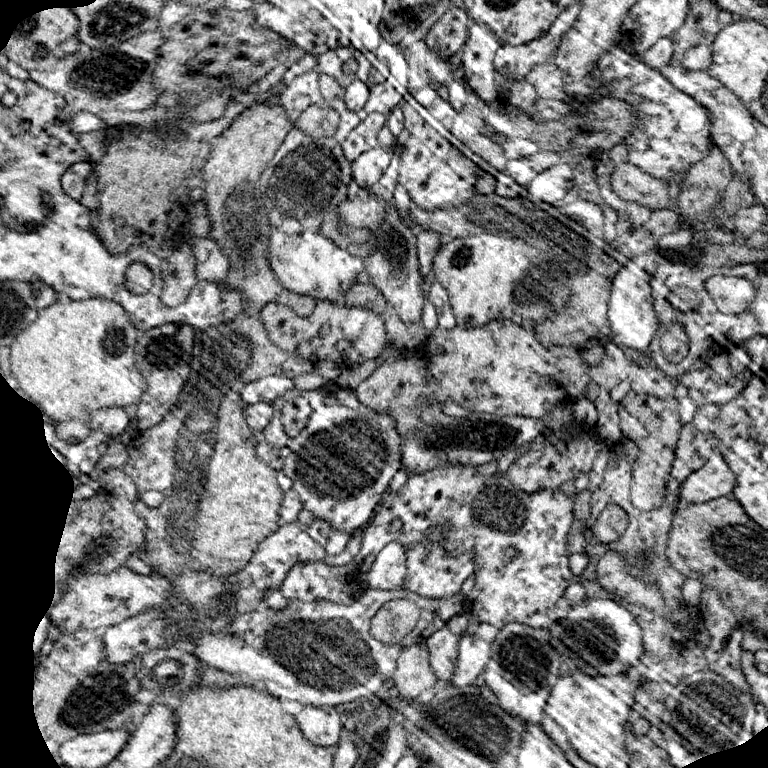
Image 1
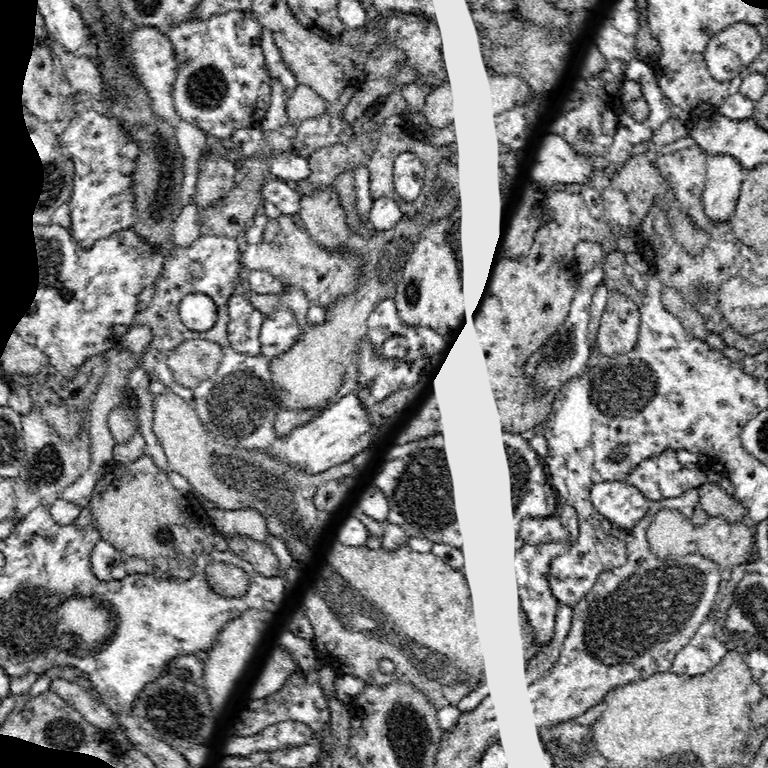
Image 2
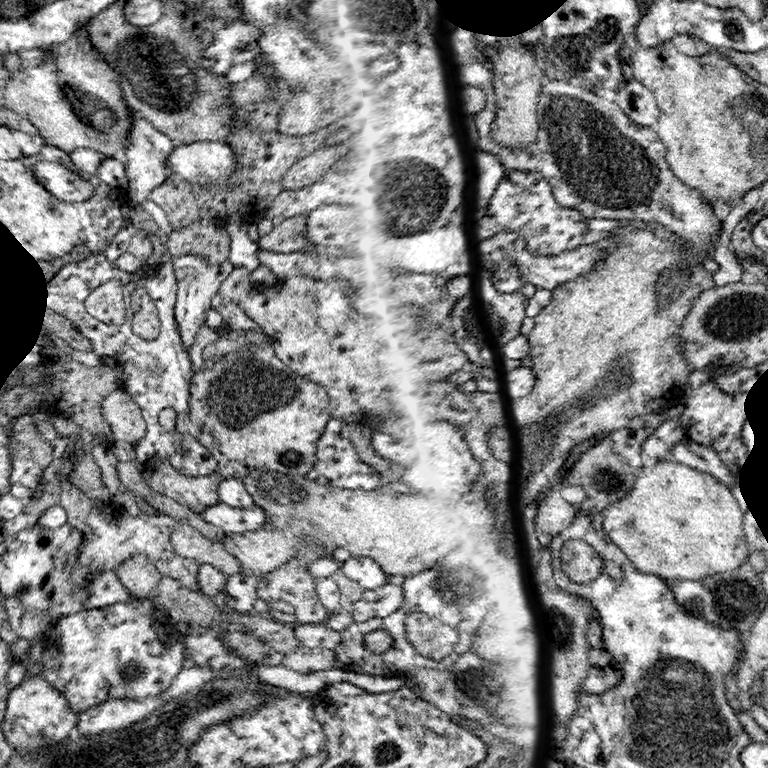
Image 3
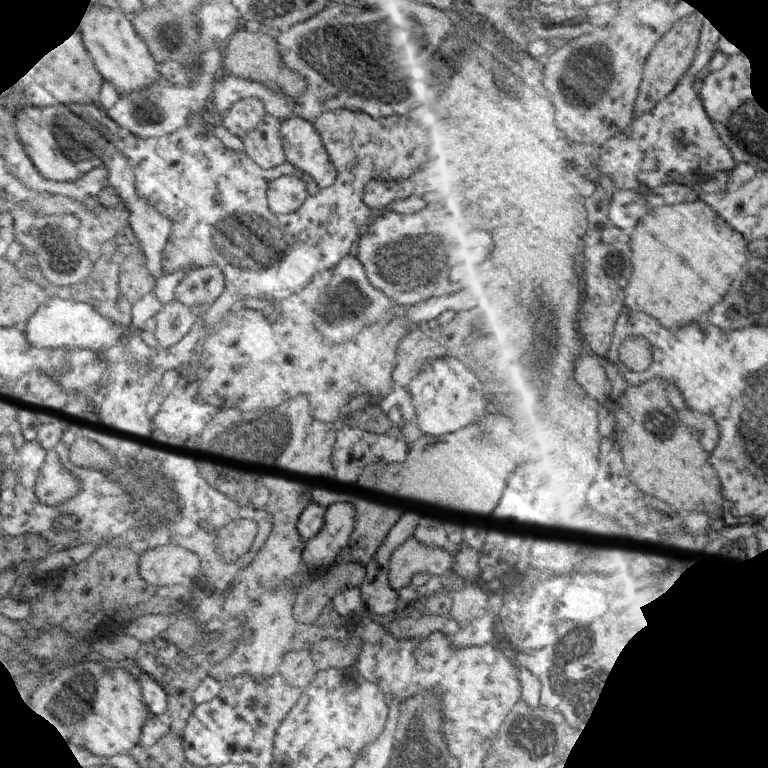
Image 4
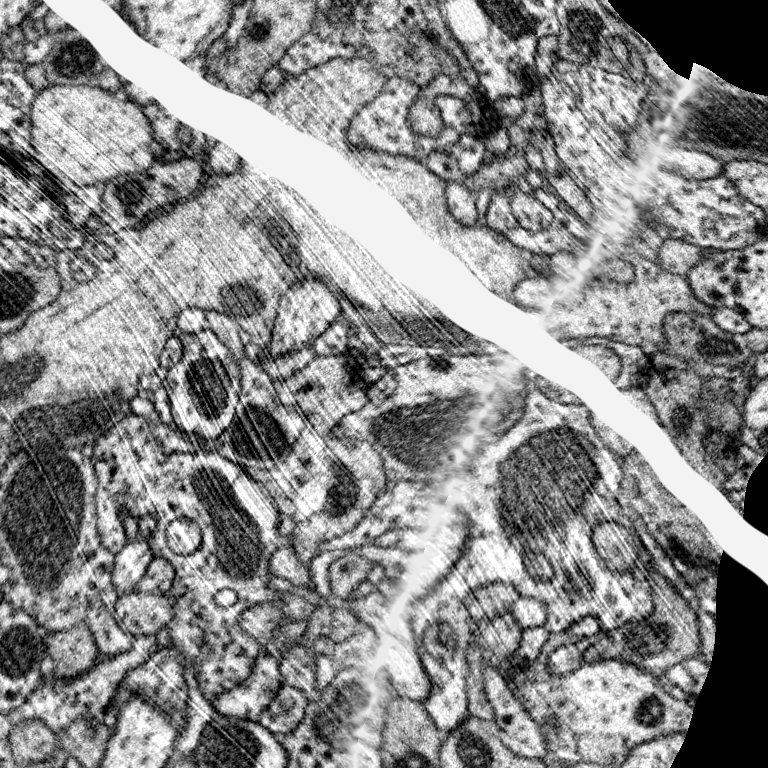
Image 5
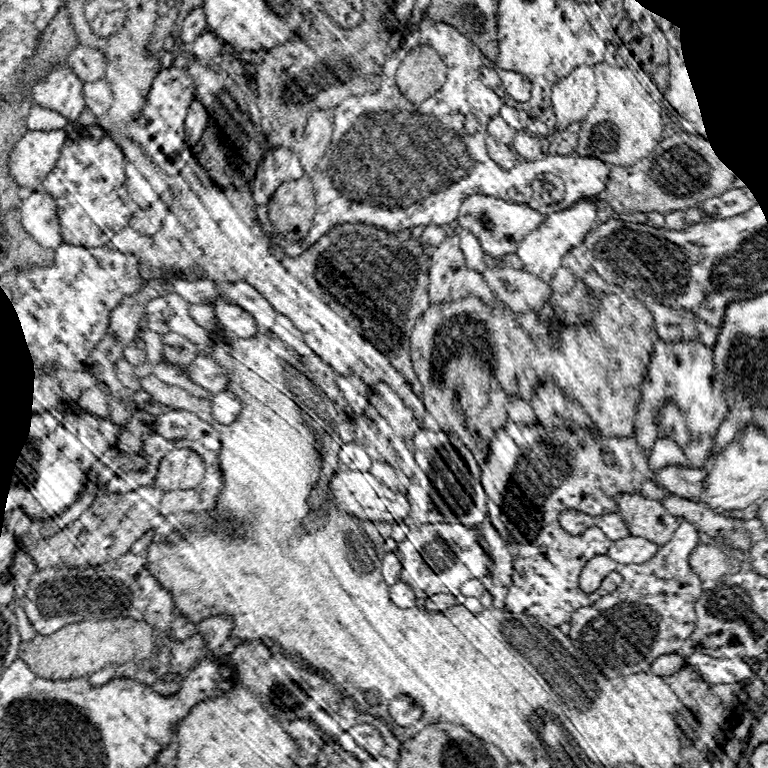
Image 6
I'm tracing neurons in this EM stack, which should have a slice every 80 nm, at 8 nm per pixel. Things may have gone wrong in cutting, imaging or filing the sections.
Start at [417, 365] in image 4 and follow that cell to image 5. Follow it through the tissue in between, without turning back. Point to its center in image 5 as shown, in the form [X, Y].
[282, 367]

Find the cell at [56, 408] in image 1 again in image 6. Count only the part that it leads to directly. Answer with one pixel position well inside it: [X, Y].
[234, 759]

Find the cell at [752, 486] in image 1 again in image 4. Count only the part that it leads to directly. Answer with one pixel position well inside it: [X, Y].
[9, 354]

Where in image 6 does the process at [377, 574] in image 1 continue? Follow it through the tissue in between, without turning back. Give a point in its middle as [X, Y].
[634, 550]

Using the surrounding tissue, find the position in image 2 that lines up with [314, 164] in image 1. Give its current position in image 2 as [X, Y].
[229, 390]

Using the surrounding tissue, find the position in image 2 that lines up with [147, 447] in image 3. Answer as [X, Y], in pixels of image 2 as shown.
[424, 123]

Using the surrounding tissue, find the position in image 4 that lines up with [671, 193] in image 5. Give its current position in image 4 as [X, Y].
[354, 711]

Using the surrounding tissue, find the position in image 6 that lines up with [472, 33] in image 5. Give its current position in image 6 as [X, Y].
[71, 472]

